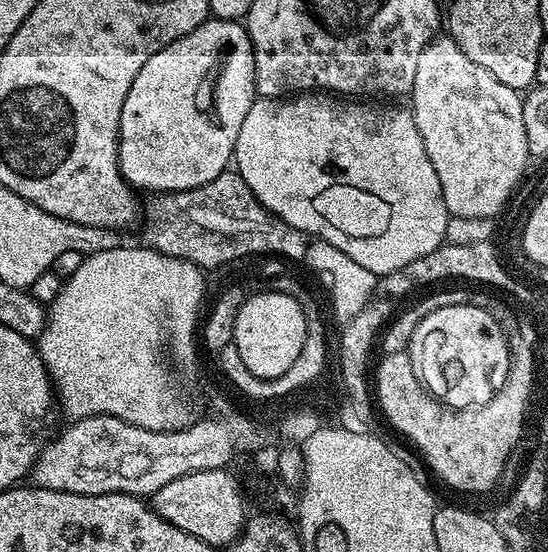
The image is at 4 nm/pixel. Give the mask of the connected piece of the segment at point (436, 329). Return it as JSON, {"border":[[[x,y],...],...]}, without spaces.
{"border":[[[472,305],[433,310],[411,335],[408,358],[427,392],[449,408],[478,408],[502,389],[510,369],[510,343],[491,314]]]}

